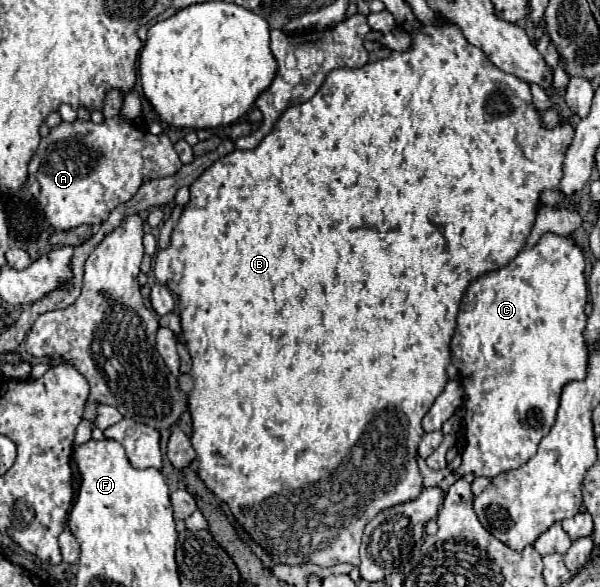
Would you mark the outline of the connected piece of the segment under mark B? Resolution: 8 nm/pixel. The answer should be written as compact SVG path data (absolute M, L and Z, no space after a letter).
M438 19L436 25L422 23L418 31L410 33L410 41L412 43L406 51L390 51L388 57L378 59L374 63L366 63L360 69L334 69L324 79L318 93L306 103L288 107L284 111L284 115L274 123L272 131L252 151L232 151L226 157L218 159L212 167L208 167L208 171L204 171L204 175L200 175L200 179L196 179L196 183L192 183L192 187L190 187L190 201L188 201L182 217L178 219L176 227L172 229L170 245L166 249L158 249L158 253L156 253L154 275L162 285L168 285L170 291L178 295L182 331L184 331L186 347L188 347L190 357L192 357L190 375L194 379L194 391L188 395L188 409L190 409L190 415L192 415L192 429L194 429L190 441L192 441L192 447L198 455L198 477L206 483L206 487L218 499L228 503L234 517L244 525L244 529L250 533L250 537L256 543L260 543L270 555L274 555L274 559L278 563L294 565L294 563L312 561L320 567L332 567L336 563L358 565L360 563L358 547L360 547L360 537L362 537L362 531L366 527L366 523L370 519L374 519L382 509L412 501L420 495L422 477L420 477L418 465L416 465L418 443L424 435L420 421L424 417L424 405L426 405L426 411L428 411L448 383L446 367L450 363L450 339L452 339L452 333L456 329L456 315L458 315L458 309L460 309L462 295L476 277L480 277L480 275L492 271L492 269L504 267L506 263L510 263L522 251L522 247L526 245L526 239L532 231L538 207L540 207L540 193L546 191L546 189L560 189L564 151L568 149L568 143L572 143L574 127L568 121L562 121L560 125L556 125L552 129L546 129L544 123L542 123L540 111L536 109L536 105L532 101L530 85L526 81L522 81L520 77L504 73L496 65L492 65L480 49L472 47L466 41L466 37L462 35L460 27L456 27L456 23L452 23L448 19Z

